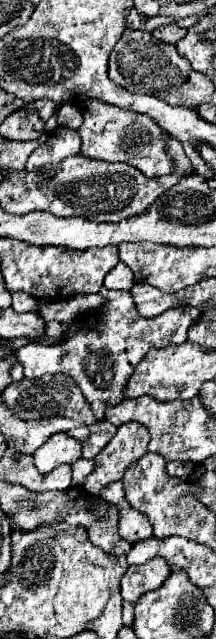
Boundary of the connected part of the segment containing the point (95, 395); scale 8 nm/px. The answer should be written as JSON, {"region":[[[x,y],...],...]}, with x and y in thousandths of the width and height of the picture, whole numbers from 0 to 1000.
{"region":[[[491,454],[491,476],[407,491],[398,507],[361,507],[352,520],[306,526],[287,538],[185,541],[120,538],[74,548],[74,560],[111,570],[120,592],[185,592],[204,585],[324,588],[380,617],[426,632],[435,651],[481,654],[491,632],[565,629],[565,607],[583,604],[620,573],[704,545],[769,545],[787,538],[852,538],[880,510],[926,501],[926,485],[861,479],[824,485],[769,485],[722,498],[657,498],[630,488],[620,469],[593,454]]]}

